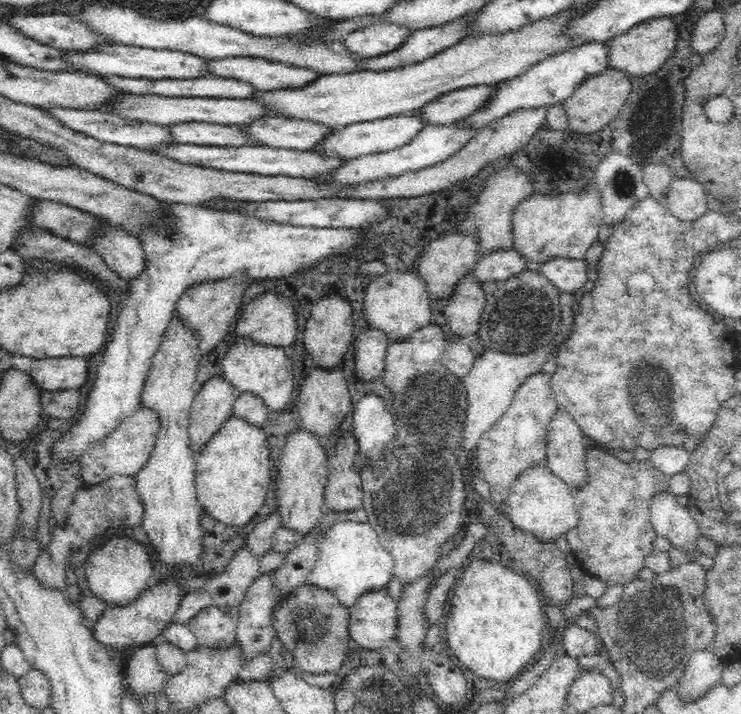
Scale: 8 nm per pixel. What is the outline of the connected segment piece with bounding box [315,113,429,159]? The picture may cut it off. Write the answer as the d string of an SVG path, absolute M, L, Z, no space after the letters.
M409 113L406 115L396 115L388 118L380 118L368 122L357 122L339 128L334 136L322 141L322 146L316 148L316 152L324 155L338 155L344 159L354 159L362 156L384 153L397 150L406 146L408 142L420 134L420 130L428 125L427 118L423 118L419 113Z

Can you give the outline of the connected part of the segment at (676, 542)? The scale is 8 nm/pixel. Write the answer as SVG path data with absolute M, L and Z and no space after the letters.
M668 490L653 498L649 511L656 536L666 539L670 542L670 546L678 550L684 550L686 556L690 558L685 563L691 563L698 552L696 540L701 532L686 506L680 505Z

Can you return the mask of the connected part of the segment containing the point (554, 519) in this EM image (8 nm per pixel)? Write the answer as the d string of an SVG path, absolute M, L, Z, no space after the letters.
M536 465L526 469L512 484L510 493L496 509L514 525L514 527L530 532L540 543L555 542L562 534L576 528L579 523L579 510L574 504L573 493L568 485L544 465Z

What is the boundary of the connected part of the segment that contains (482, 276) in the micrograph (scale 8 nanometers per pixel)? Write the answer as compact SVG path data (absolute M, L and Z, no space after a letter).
M494 251L484 255L474 266L470 275L479 286L488 282L502 282L524 270L524 261L516 251Z

